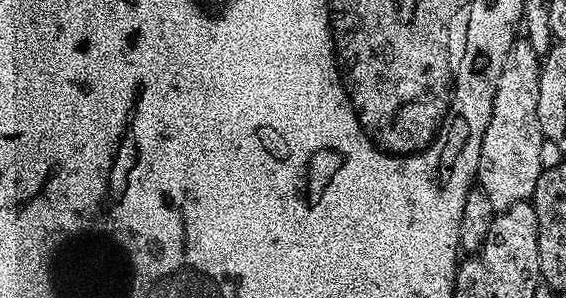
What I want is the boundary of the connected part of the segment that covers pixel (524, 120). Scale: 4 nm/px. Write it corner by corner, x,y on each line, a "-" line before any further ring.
516,38
505,66
497,78
497,94
493,94
493,114
481,142
477,187
485,190
496,213
509,206
530,201
535,194
537,178
545,167
545,137
537,118
539,65
541,56
534,52
526,38

